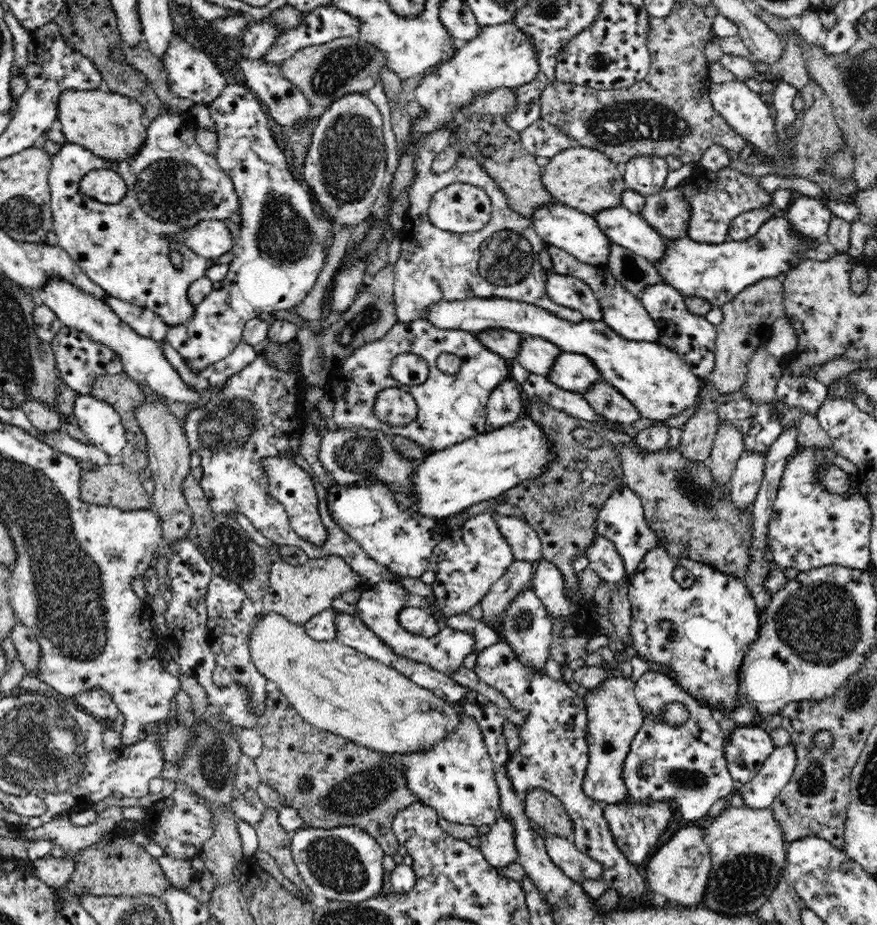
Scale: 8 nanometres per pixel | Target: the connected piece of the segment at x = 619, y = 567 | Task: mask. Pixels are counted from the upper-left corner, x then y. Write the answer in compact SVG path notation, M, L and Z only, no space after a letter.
M596 535L584 555L590 561L589 569L594 570L608 584L617 583L628 575L614 543L603 536Z

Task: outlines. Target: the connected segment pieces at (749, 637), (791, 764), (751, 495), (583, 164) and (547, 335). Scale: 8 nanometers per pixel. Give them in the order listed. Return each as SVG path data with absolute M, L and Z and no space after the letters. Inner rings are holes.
M664 546L649 550L638 564L634 576L630 579L628 592L631 602L632 620L630 623L631 647L646 662L668 666L674 684L695 698L702 706L711 710L734 710L738 708L736 692L740 684L740 666L746 658L750 646L758 638L760 627L756 603L750 589L740 579L713 569L711 566L694 562L692 559L674 559ZM680 566L694 575L694 583L688 587L680 586L674 577L674 569ZM660 620L669 620L671 629L662 629Z
M794 743L775 747L756 776L750 782L738 785L737 791L744 799L744 807L755 810L771 808L792 778L796 764Z
M744 450L730 478L730 498L738 510L751 510L764 476L765 455Z
M575 145L562 150L556 156L552 156L549 162L545 166L542 166L542 181L544 181L544 187L550 191L550 194L558 203L594 216L596 212L622 206L622 192L626 190L627 186L624 182L622 172L618 170L616 165L617 163L612 162L603 152Z
M500 298L440 300L428 307L422 319L435 328L470 333L505 329L518 334L544 338L563 352L588 356L602 379L618 389L640 411L641 418L663 422L682 414L692 406L700 392L700 378L690 371L684 360L659 342L626 340L600 321L584 320L573 324L553 316L545 308Z

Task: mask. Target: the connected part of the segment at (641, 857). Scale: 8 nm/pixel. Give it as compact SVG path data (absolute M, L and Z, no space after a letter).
M656 800L648 804L631 804L631 802L618 802L614 804L606 803L604 806L604 817L608 821L615 844L620 852L634 864L640 866L642 862L648 860L654 848L660 845L660 838L668 830L670 822L674 820L671 802L668 800Z

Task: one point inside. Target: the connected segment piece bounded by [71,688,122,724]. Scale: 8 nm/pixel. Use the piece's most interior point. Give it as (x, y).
(98, 702)

